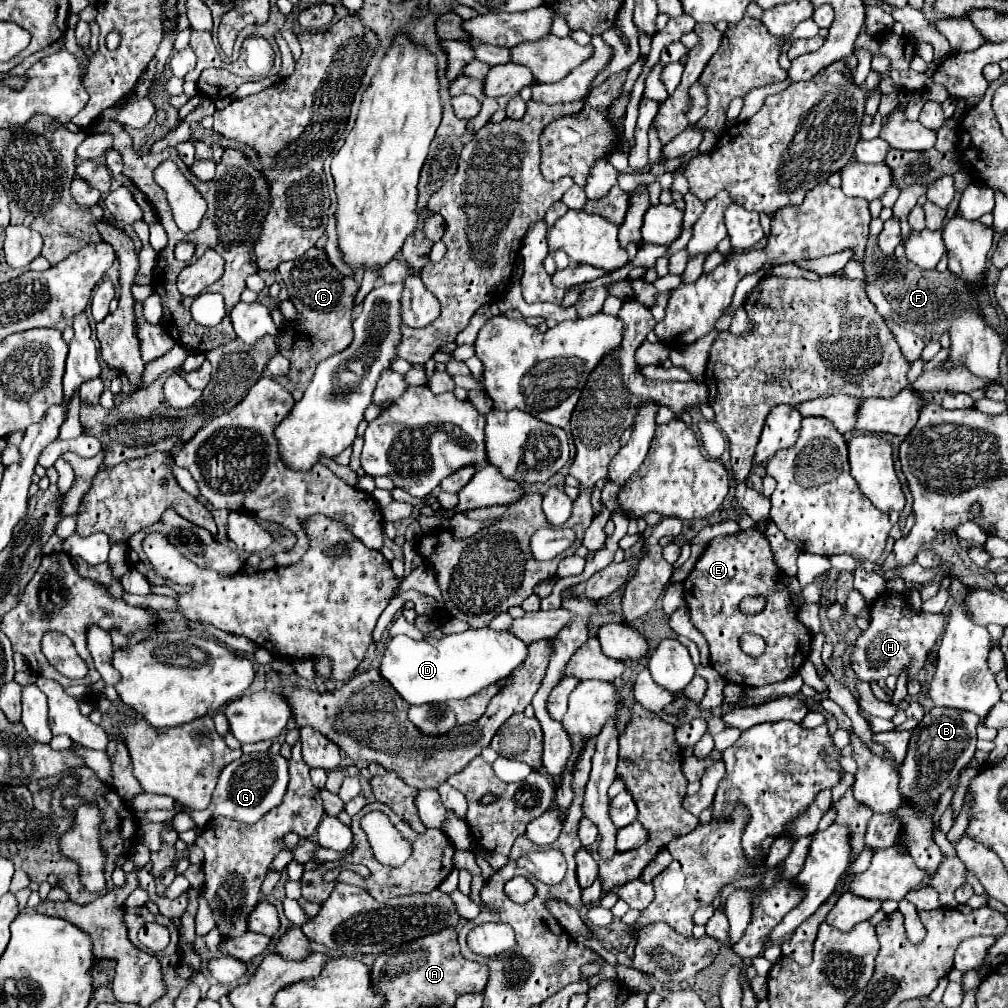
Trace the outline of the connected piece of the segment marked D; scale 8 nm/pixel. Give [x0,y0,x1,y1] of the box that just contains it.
[381,628,527,704]

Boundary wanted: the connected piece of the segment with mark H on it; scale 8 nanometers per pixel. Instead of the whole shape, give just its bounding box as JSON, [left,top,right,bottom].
[851,592,945,682]

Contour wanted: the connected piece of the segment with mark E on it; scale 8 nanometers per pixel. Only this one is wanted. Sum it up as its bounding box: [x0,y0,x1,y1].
[683,528,811,688]

